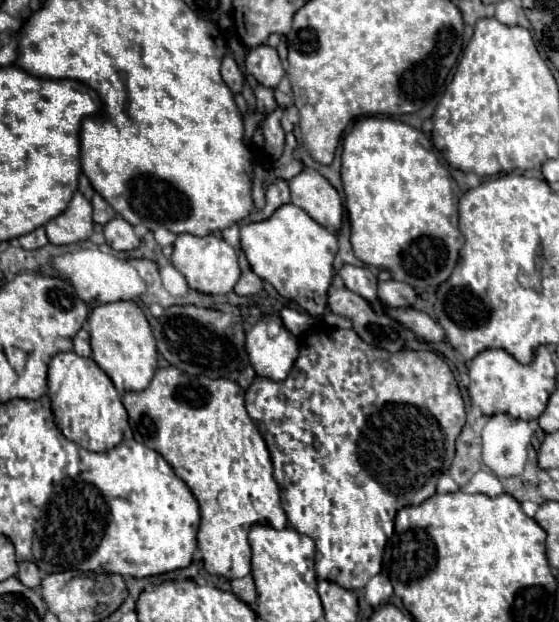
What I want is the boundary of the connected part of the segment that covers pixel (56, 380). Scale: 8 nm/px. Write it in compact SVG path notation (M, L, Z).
M73 351L57 353L49 363L49 393L47 395L51 399L55 423L67 439L75 441L77 445L85 447L87 451L109 451L109 449L113 449L115 445L121 443L123 433L129 425L129 417L127 417L127 411L121 403L121 397L119 397L113 381L107 377L105 371L99 369L99 365L93 359L79 357Z

